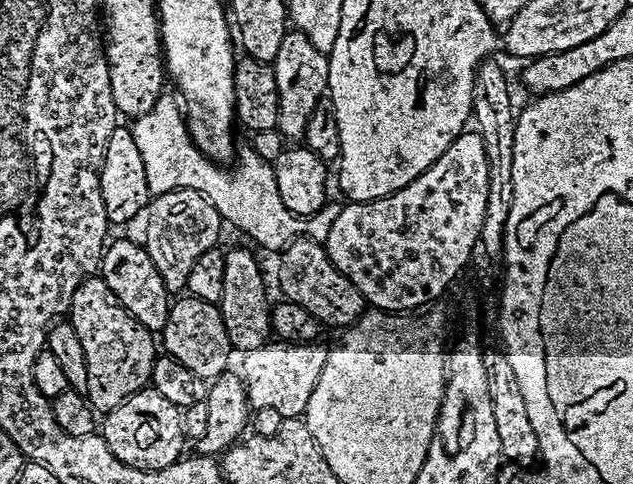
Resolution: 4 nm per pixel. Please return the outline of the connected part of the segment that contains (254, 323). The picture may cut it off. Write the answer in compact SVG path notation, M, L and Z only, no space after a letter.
M246 250L225 251L224 280L220 309L224 328L230 337L231 347L235 351L245 352L265 346L271 337L270 308L266 302L266 282L262 279L262 270L258 262Z

